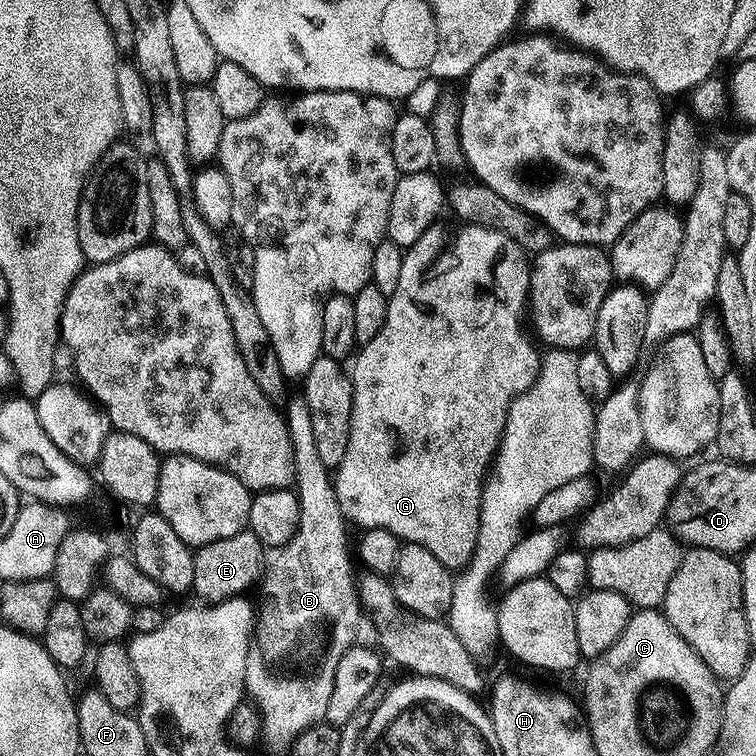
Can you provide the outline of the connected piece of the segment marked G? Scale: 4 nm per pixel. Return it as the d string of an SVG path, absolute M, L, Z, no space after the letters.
M464 224L457 232L451 232L448 228L440 227L428 228L426 234L422 234L422 238L418 238L418 242L414 242L411 248L403 253L404 261L400 264L396 285L393 286L392 292L390 288L388 296L386 322L382 322L382 330L378 330L378 334L374 334L370 342L363 344L351 361L350 442L346 442L346 458L342 460L340 467L335 469L334 485L341 513L346 521L360 524L361 529L381 528L394 534L397 540L404 544L426 546L426 550L430 550L430 554L434 554L434 558L438 558L442 566L449 570L463 570L468 567L474 554L474 546L478 542L480 499L496 454L500 451L500 440L504 437L508 411L512 403L535 384L540 374L542 352L532 345L533 337L526 327L526 309L530 304L530 260L524 249L519 248L509 236L493 228Z

